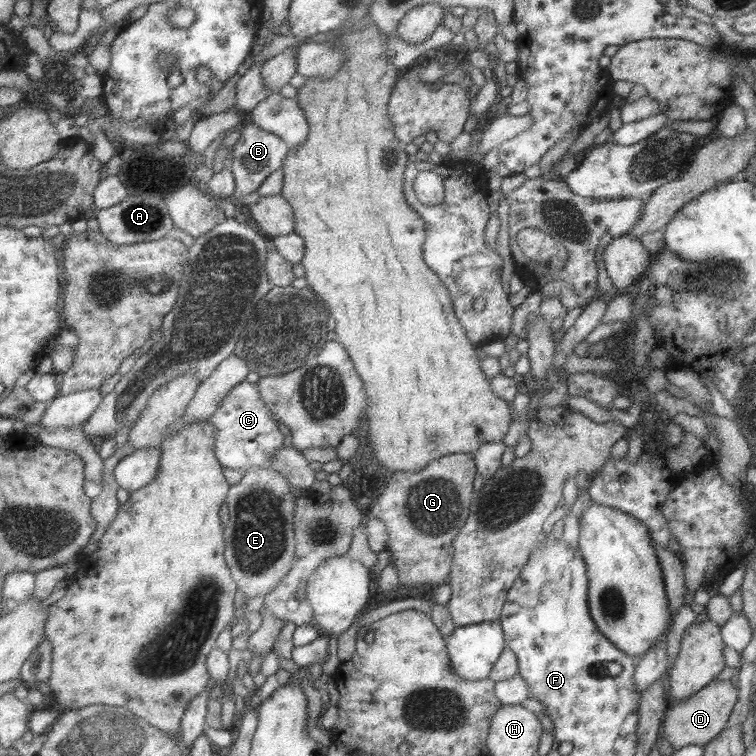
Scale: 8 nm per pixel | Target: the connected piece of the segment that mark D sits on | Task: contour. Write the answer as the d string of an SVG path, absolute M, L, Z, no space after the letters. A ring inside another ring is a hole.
M713 679L689 698L676 700L672 706L666 706L661 722L661 738L666 738L673 751L689 745L705 746L726 727L737 697L737 688L730 680Z

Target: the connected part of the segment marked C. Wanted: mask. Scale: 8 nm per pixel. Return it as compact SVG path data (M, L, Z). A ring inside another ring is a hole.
M241 382L229 392L223 405L208 421L217 438L216 452L221 464L233 470L251 470L251 468L271 468L273 452L285 444L285 434L279 430L267 403L263 401L257 385Z

